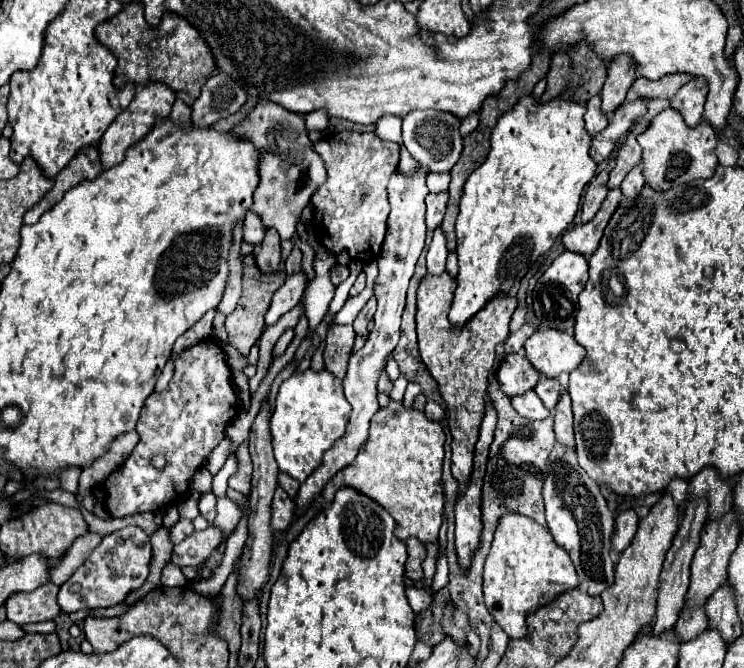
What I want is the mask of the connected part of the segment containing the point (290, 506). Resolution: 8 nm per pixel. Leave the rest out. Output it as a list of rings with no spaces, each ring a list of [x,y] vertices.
[[[278,486],[272,502],[272,518],[270,518],[272,530],[286,530],[292,522],[292,516],[294,516],[294,500]]]

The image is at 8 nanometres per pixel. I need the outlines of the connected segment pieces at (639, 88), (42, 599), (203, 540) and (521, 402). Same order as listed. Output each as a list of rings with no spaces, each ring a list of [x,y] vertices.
[[[682,74],[662,76],[660,80],[646,80],[646,78],[638,76],[636,82],[632,84],[632,88],[644,98],[668,98],[670,100],[690,80],[692,80],[692,76],[682,76]]]
[[[50,582],[50,584],[44,584],[42,588],[36,588],[34,592],[12,594],[6,600],[8,620],[16,622],[18,626],[24,626],[30,622],[54,620],[60,614],[58,592],[60,592],[60,586]]]
[[[208,526],[206,530],[194,532],[192,536],[188,536],[188,540],[174,546],[170,560],[176,566],[200,566],[222,542],[224,532],[218,526]]]
[[[526,392],[526,394],[514,396],[514,398],[510,398],[510,400],[512,400],[514,410],[516,410],[520,416],[528,418],[528,420],[544,420],[544,418],[550,416],[548,408],[542,404],[542,400],[538,400],[536,392]]]

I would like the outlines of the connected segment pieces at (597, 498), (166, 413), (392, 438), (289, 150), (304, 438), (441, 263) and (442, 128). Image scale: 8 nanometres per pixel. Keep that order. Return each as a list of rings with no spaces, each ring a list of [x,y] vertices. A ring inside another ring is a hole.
[[[558,442],[548,458],[548,476],[542,488],[542,496],[546,504],[548,530],[554,536],[554,542],[570,554],[580,578],[580,586],[590,596],[600,596],[602,590],[614,582],[614,562],[610,560],[614,516],[608,510],[598,484],[590,480],[590,476],[586,476],[586,472],[580,468],[576,454],[570,448],[562,448]]]
[[[202,340],[200,344],[180,352],[180,356],[174,360],[174,376],[164,392],[154,392],[146,398],[144,408],[138,418],[138,434],[140,442],[134,448],[134,452],[128,456],[128,460],[114,470],[106,482],[104,482],[104,492],[106,492],[106,508],[114,518],[124,518],[132,514],[142,514],[142,512],[156,512],[160,508],[166,508],[170,504],[178,504],[182,498],[188,496],[190,490],[190,478],[192,474],[206,462],[208,454],[220,444],[224,438],[226,424],[234,420],[238,414],[240,400],[232,384],[232,370],[226,364],[224,350],[220,344],[212,340]],[[156,454],[162,454],[166,458],[164,468],[156,468],[152,464],[152,458]]]
[[[390,398],[386,408],[380,408],[370,420],[370,436],[360,448],[356,460],[342,468],[322,490],[330,504],[342,486],[352,486],[358,492],[378,500],[398,522],[396,536],[408,540],[416,536],[424,544],[438,540],[444,512],[442,488],[442,460],[444,460],[444,428],[430,420],[426,412],[406,408],[402,402]]]
[[[260,100],[258,106],[250,112],[250,116],[234,126],[238,136],[250,138],[254,146],[266,148],[266,132],[274,128],[276,130],[276,142],[278,152],[276,154],[264,154],[260,162],[260,184],[254,192],[254,204],[252,210],[262,216],[262,222],[266,228],[276,228],[282,240],[292,240],[296,236],[296,224],[300,222],[302,210],[308,206],[312,194],[326,182],[326,166],[322,158],[312,152],[310,138],[304,128],[304,118],[300,114],[294,114],[274,102]]]
[[[306,370],[302,374],[292,374],[282,382],[276,396],[276,410],[270,418],[272,446],[278,470],[298,482],[304,482],[322,462],[322,454],[344,434],[348,418],[350,404],[344,398],[342,382],[338,378],[326,370]]]
[[[438,226],[438,228],[434,230],[434,238],[432,238],[432,242],[430,242],[428,256],[426,256],[428,272],[430,272],[430,274],[442,274],[442,272],[444,272],[444,266],[446,266],[446,256],[448,256],[446,232],[442,230],[442,226]]]
[[[414,110],[402,118],[402,140],[408,152],[428,168],[428,172],[450,172],[462,154],[460,118],[440,110]]]

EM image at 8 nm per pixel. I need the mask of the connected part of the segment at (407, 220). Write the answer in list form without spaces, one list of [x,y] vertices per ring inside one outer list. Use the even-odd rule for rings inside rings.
[[[420,168],[414,176],[404,176],[400,172],[394,172],[388,184],[388,200],[392,206],[392,212],[388,216],[388,232],[382,244],[382,252],[378,256],[378,294],[390,294],[390,296],[406,296],[408,282],[414,274],[416,260],[424,248],[424,236],[426,236],[426,224],[424,224],[424,198],[428,196],[426,188],[426,168]]]

